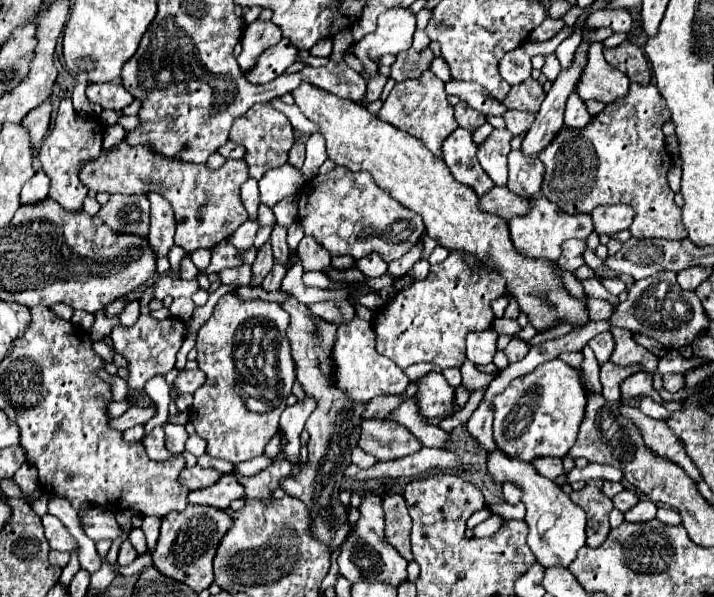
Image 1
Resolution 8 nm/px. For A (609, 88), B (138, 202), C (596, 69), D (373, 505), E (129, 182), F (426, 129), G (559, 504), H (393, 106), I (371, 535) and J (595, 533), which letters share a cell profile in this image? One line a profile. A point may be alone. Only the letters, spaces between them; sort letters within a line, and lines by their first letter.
A C
B
D I
E
F H
G
J

